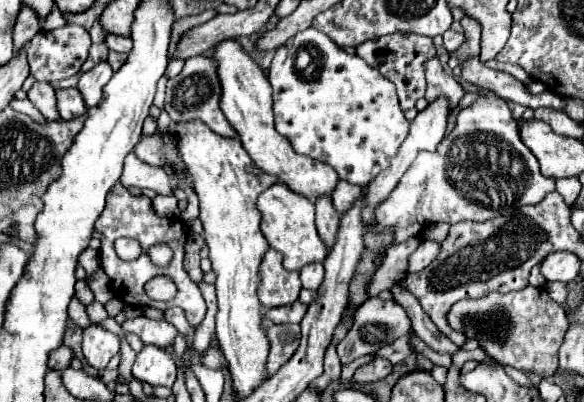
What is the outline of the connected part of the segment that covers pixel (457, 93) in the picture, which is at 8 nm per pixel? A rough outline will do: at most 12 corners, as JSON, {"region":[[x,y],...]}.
{"region":[[427,61],[427,103],[437,97],[449,101],[451,113],[465,95],[461,83],[441,67]]}

